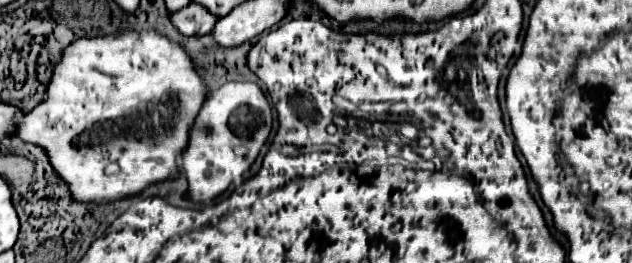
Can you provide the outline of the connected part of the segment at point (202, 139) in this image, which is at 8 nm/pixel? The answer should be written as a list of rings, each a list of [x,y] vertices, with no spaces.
[[[228,82],[218,90],[210,90],[190,128],[190,138],[182,152],[190,198],[210,202],[226,188],[242,182],[266,142],[270,128],[272,110],[264,92],[256,84]]]

